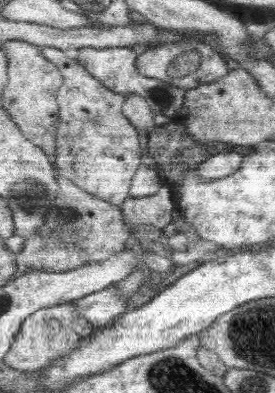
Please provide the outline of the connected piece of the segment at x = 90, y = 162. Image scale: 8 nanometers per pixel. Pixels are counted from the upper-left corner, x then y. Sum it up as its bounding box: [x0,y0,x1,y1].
[40,46,140,206]

